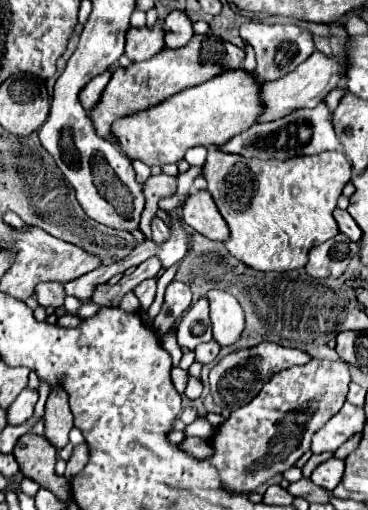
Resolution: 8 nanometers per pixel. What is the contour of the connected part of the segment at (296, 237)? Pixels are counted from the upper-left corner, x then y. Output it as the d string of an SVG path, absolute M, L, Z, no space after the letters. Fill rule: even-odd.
M208 147L208 159L202 167L202 177L208 181L208 191L216 201L224 221L230 227L228 251L242 263L258 271L292 271L306 265L306 255L314 245L320 245L338 235L338 223L332 217L336 201L344 185L352 177L352 165L340 151L324 151L320 155L280 159L244 159L228 155L218 147Z

